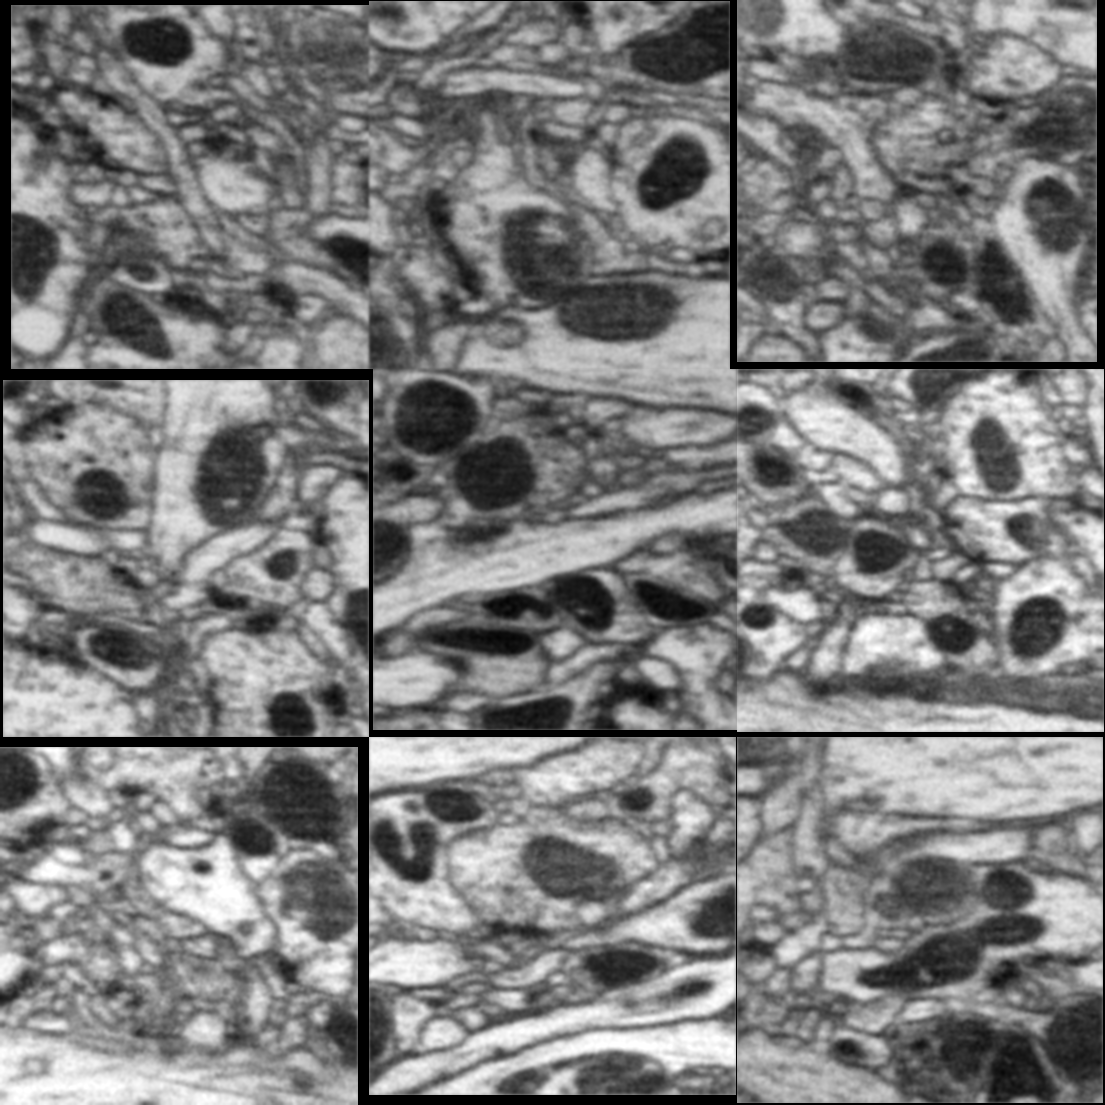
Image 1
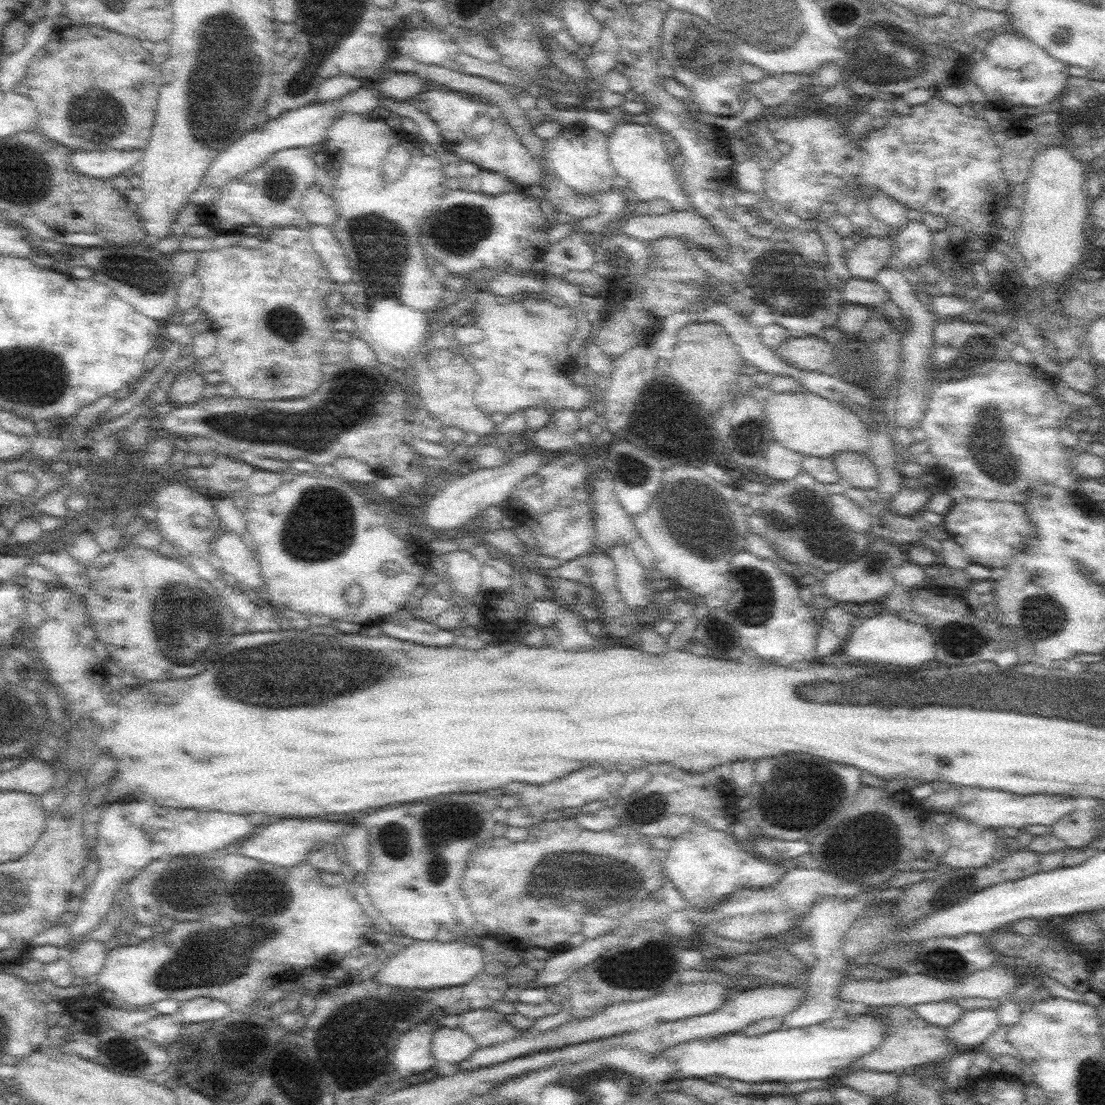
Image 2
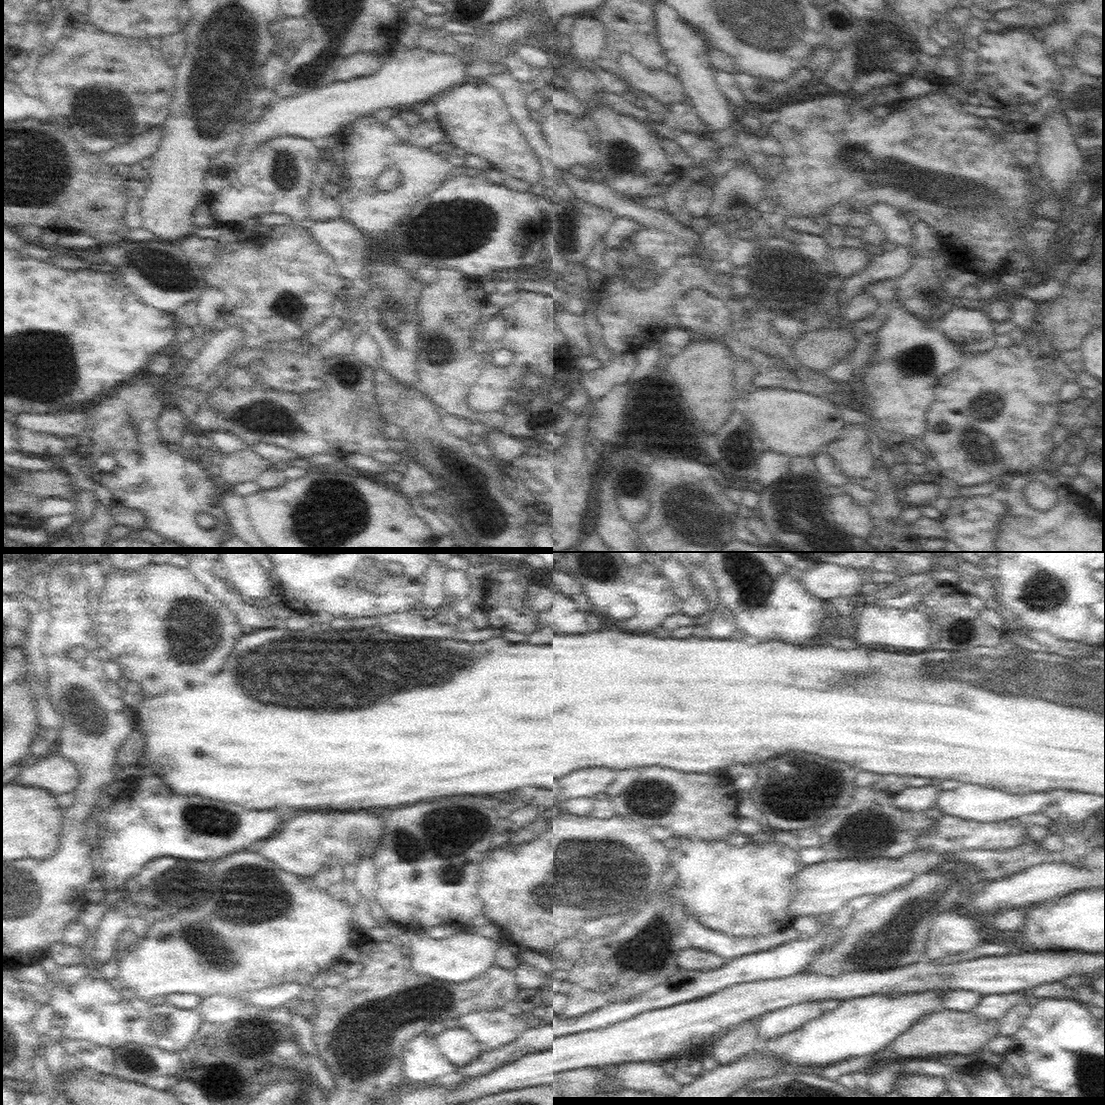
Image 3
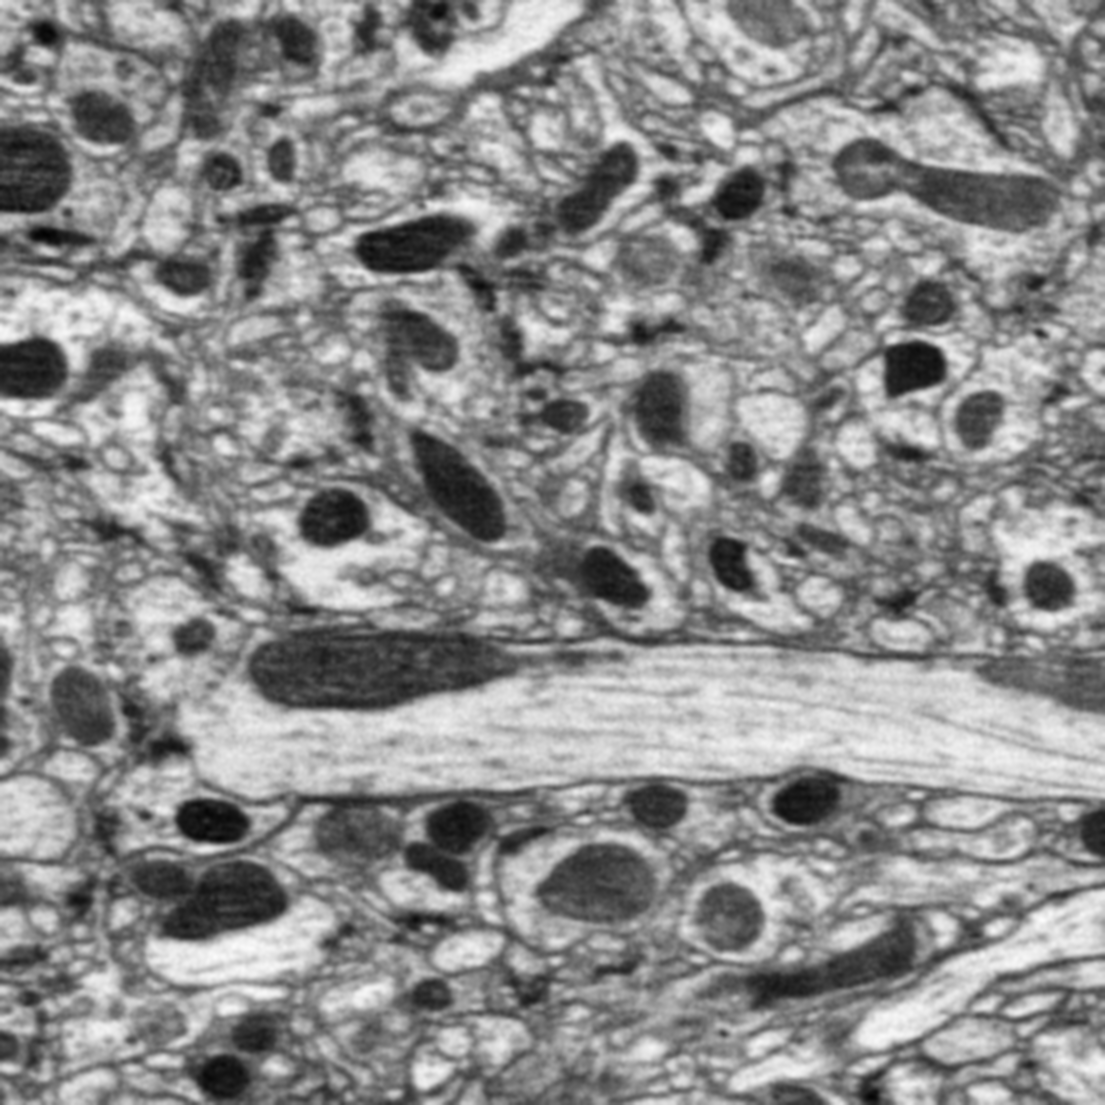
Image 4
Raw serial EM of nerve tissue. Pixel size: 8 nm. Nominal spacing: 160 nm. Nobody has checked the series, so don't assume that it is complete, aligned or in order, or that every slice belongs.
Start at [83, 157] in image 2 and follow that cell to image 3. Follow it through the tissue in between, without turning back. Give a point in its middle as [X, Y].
[144, 147]

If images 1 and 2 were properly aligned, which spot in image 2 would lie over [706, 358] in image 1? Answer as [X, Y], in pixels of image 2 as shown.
[344, 726]

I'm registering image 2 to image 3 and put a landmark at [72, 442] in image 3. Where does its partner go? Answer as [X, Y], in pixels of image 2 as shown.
[68, 448]

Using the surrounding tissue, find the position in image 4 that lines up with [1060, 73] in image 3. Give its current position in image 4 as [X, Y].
[1063, 75]

